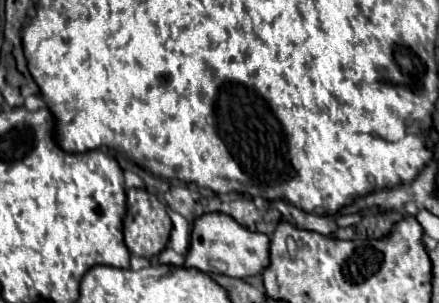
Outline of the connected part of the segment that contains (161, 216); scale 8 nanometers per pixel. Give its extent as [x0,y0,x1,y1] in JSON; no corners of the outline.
[124,189,172,259]

